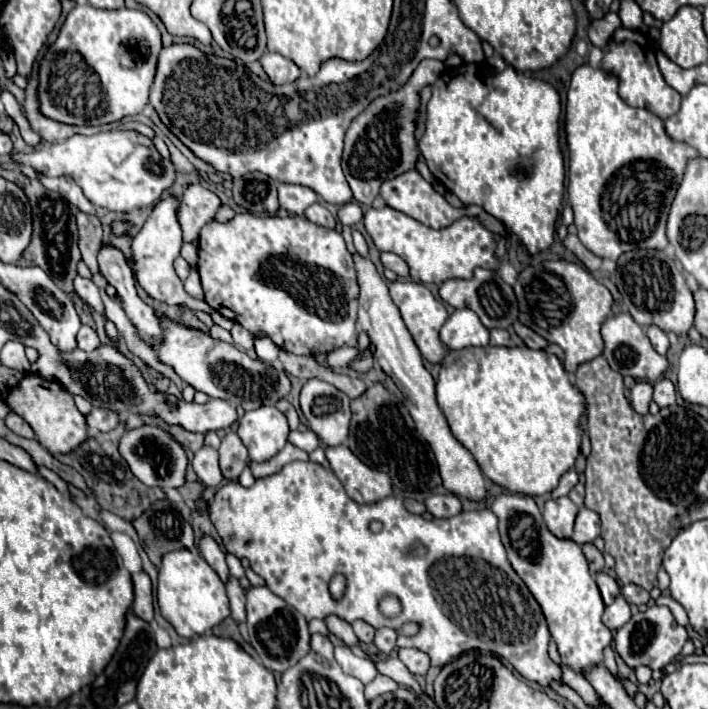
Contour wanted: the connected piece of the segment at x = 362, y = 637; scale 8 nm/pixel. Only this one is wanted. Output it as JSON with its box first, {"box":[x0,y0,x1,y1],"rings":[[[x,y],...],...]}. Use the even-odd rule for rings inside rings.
{"box":[351,621,375,643],"rings":[[[353,621],[351,627],[353,627],[355,635],[359,637],[359,641],[363,641],[363,643],[373,643],[375,629],[373,629],[369,623],[365,623],[365,621]]]}

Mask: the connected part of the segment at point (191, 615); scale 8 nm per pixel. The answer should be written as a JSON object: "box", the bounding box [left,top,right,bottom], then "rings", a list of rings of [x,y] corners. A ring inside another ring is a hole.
{"box":[157,551,229,637],"rings":[[[171,551],[169,555],[165,555],[157,579],[157,603],[161,615],[169,619],[169,623],[181,637],[185,637],[185,625],[193,633],[203,635],[219,625],[225,617],[229,617],[229,599],[225,585],[209,567],[209,563],[193,551]]]}

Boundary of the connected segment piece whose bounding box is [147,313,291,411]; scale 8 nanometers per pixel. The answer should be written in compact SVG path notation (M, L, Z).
M161 313L155 315L161 323L163 337L159 343L151 339L147 339L147 343L155 349L157 359L169 365L195 391L201 391L209 397L231 401L235 405L241 405L245 411L257 409L261 405L275 405L279 399L285 399L289 395L291 385L285 369L279 363L269 365L261 359L251 359L247 353L239 351L231 343L213 339L209 333L165 319Z

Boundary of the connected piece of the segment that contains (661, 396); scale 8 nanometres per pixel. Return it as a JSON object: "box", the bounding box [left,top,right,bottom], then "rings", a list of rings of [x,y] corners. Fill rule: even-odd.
{"box":[653,379,675,407],"rings":[[[659,379],[653,383],[653,401],[659,405],[659,407],[669,407],[669,405],[675,405],[675,387],[669,379]]]}

